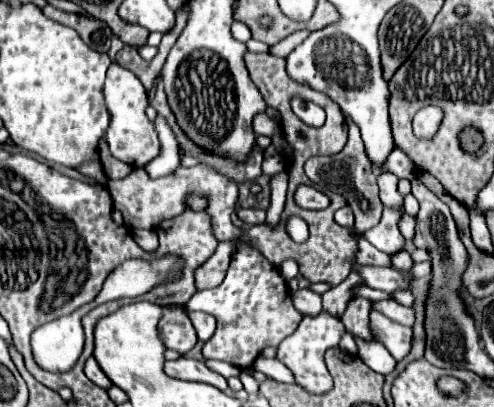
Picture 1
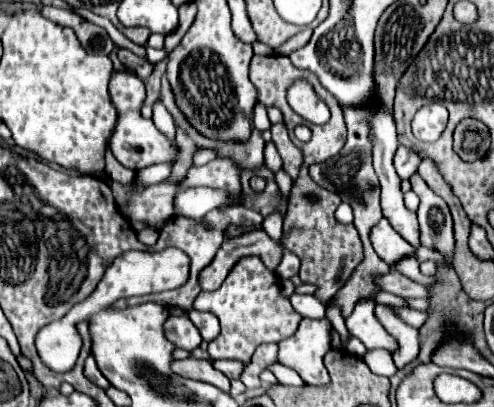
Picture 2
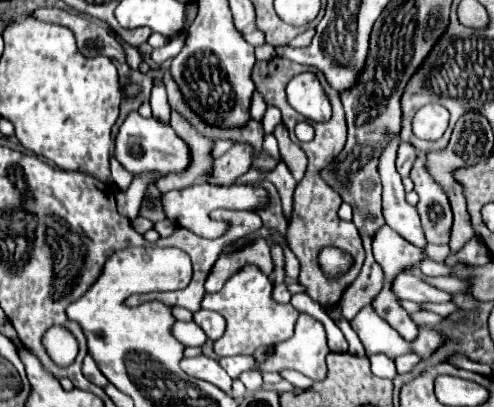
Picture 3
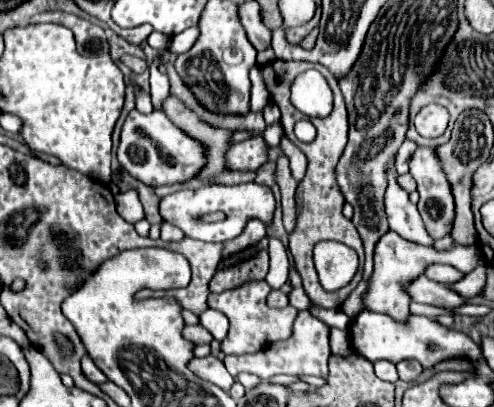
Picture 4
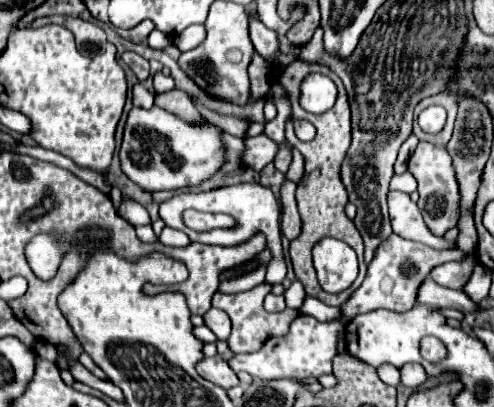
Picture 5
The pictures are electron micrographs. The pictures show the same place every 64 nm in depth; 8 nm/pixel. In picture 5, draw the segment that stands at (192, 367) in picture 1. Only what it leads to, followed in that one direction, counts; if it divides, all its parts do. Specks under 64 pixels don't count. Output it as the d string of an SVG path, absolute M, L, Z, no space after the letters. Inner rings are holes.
M214 356L214 358L204 358L202 362L198 362L198 368L200 376L204 376L206 380L210 380L212 384L228 390L232 386L238 386L240 380L238 376L234 374L234 370L228 366L226 360L222 360L220 356Z

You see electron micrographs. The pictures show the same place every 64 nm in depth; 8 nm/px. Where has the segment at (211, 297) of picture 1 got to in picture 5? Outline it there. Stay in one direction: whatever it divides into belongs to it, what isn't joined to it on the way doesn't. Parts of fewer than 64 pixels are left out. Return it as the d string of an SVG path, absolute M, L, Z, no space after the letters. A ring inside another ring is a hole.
M260 284L248 292L240 292L240 294L224 294L224 292L216 292L216 296L212 298L212 306L214 308L222 308L228 312L230 320L232 320L232 334L228 338L230 348L240 354L240 352L256 352L264 346L264 342L272 336L284 336L288 332L290 322L298 316L298 310L290 310L286 308L284 312L266 312L262 302L264 296L270 292L270 284Z

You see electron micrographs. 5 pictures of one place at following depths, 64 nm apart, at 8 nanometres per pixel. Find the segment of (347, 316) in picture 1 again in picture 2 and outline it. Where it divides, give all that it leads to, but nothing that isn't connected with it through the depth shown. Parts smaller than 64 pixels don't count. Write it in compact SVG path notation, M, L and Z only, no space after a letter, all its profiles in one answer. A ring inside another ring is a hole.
M374 300L358 302L356 308L354 308L354 312L346 318L348 332L354 334L354 336L358 336L368 350L384 348L388 352L394 352L398 348L398 342L378 322L378 318L374 316L374 306L376 306Z

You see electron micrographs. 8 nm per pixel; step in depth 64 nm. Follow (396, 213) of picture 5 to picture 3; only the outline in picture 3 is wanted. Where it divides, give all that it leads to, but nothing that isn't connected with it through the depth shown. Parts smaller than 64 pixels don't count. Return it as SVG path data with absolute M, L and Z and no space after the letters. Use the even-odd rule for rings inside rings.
M398 142L388 144L390 148L384 148L384 156L380 158L380 178L382 178L382 186L384 186L384 218L386 224L396 230L402 238L406 238L408 242L424 248L426 246L426 238L420 226L420 218L414 206L410 206L406 202L404 196L404 186L400 180L400 174L396 172L394 160L396 160L396 148Z

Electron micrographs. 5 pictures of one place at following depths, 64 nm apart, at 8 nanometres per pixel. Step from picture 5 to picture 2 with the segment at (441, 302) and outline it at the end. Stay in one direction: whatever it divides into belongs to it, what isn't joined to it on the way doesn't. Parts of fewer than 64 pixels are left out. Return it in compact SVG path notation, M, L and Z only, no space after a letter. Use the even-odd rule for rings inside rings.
M390 270L386 276L380 276L378 284L382 286L382 290L392 292L392 294L402 296L402 298L428 298L430 296L426 286L406 278L398 270Z

